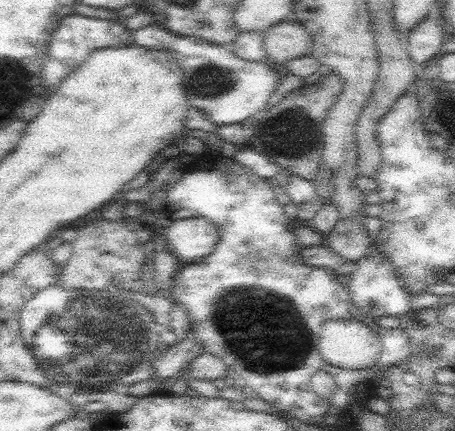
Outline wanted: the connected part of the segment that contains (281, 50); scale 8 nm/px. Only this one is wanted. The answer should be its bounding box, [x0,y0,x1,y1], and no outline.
[264,17,314,66]

